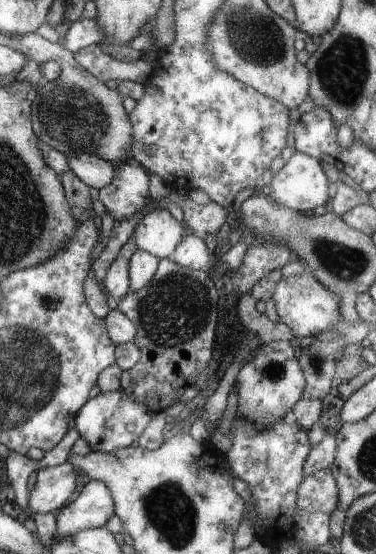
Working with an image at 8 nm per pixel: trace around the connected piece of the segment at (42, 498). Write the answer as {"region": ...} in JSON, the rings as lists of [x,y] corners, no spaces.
{"region":[[[65,461],[56,466],[45,467],[38,471],[35,488],[28,500],[28,515],[59,512],[76,490],[80,470],[72,462]]]}

